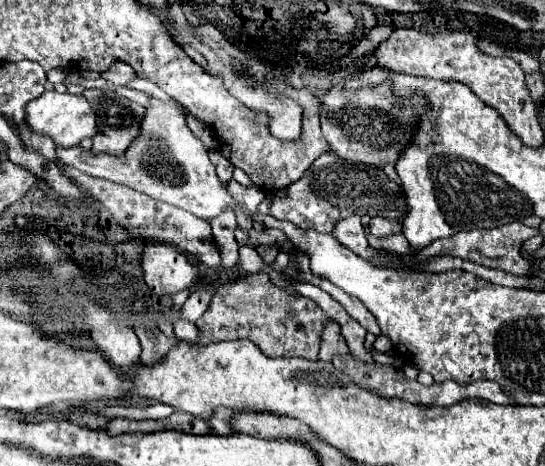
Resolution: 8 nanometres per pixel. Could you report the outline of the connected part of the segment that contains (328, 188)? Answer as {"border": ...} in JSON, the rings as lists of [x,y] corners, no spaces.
{"border":[[[333,152],[319,156],[307,172],[287,188],[271,192],[269,214],[277,220],[287,220],[301,230],[315,230],[331,234],[335,224],[347,216],[383,216],[389,220],[403,220],[407,216],[407,198],[403,188],[387,178],[383,168],[345,162]]]}

